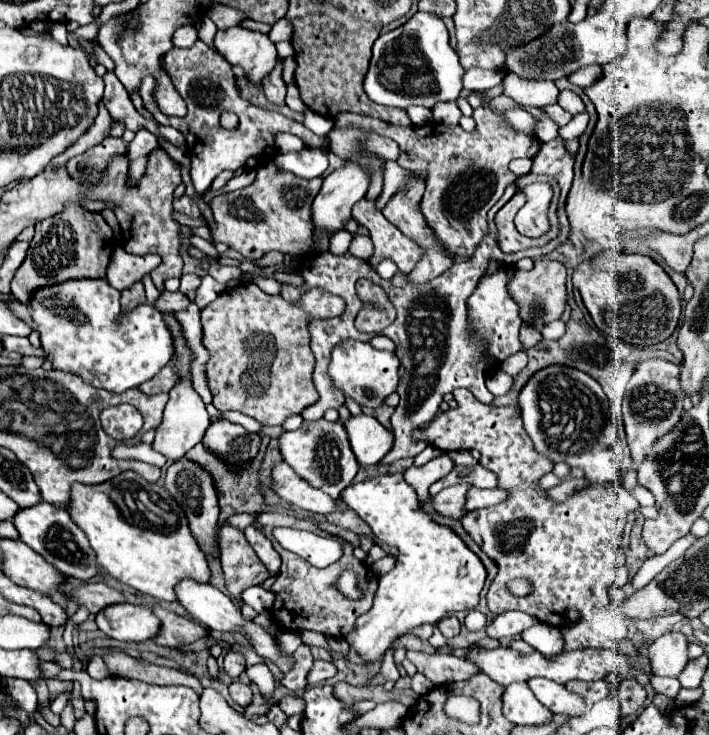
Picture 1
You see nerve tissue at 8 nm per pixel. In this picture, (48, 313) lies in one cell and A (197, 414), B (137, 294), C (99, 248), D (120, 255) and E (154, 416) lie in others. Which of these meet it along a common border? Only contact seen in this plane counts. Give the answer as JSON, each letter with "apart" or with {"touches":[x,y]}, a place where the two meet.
{"A":{"touches":[170,334]},"B":{"touches":[131,310]},"C":{"touches":[61,282]},"D":{"touches":[112,285]},"E":{"touches":[130,388]}}

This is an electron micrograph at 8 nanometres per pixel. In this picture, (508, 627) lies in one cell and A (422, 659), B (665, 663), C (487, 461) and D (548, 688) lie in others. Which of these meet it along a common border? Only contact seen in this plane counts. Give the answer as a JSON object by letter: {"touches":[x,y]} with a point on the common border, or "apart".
{"A":"apart","B":"apart","C":{"touches":[521,611]},"D":"apart"}

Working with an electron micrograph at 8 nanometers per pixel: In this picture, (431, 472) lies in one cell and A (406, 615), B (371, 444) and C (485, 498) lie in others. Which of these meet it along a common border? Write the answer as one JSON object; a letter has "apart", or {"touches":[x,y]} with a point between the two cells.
{"A":{"touches":[413,487]},"B":"apart","C":"apart"}

